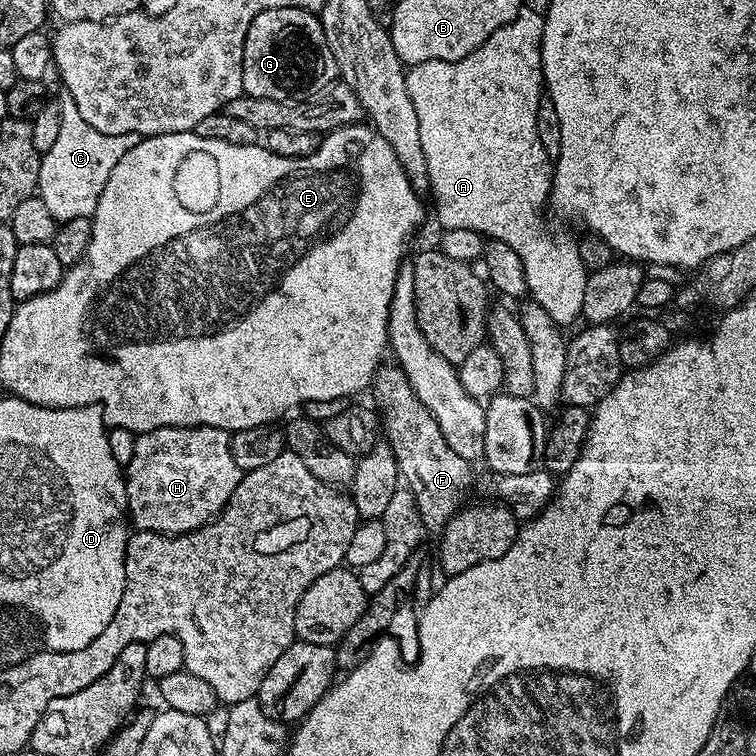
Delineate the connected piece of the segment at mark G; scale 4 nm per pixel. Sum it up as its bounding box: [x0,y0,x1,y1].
[242,8,338,100]

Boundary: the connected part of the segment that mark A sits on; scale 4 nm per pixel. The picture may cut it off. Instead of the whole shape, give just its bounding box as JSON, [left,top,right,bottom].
[404,7,589,326]

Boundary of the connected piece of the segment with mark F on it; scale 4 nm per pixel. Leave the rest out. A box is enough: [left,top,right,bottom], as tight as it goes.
[370,363,473,534]

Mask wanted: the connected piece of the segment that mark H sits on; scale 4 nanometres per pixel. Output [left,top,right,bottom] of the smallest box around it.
[124,426,241,536]

